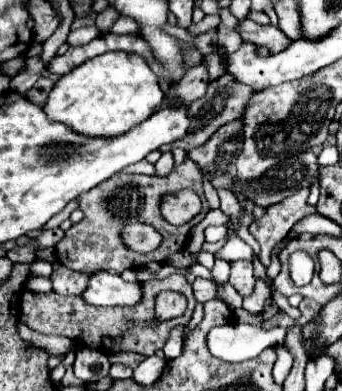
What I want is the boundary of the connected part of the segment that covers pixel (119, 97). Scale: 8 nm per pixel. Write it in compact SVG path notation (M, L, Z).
M106 52L74 68L74 72L62 76L50 90L48 100L44 104L44 112L50 122L62 122L76 134L88 138L116 138L138 126L142 120L146 120L152 114L152 108L162 102L162 98L164 92L158 88L158 80L154 72L150 72L148 64L138 54Z

